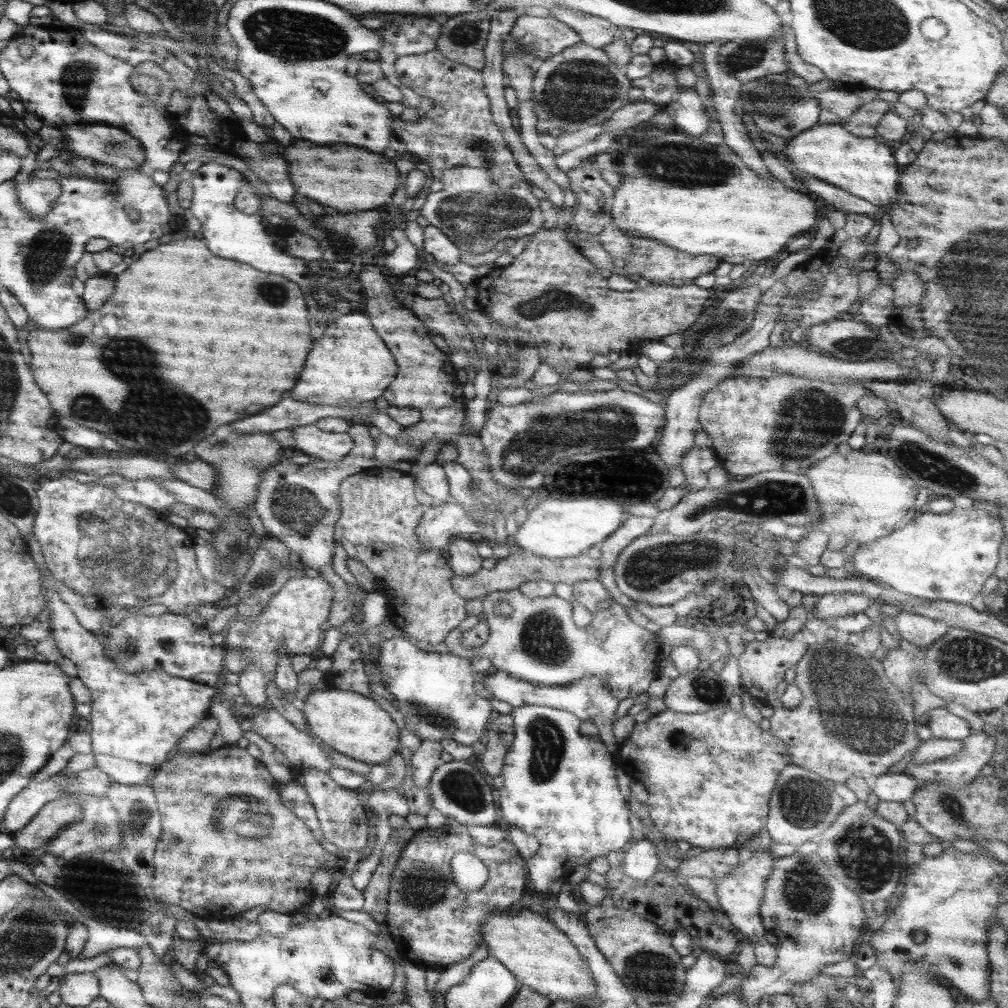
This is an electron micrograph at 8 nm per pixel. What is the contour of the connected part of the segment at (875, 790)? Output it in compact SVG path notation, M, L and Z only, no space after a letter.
M883 773L869 781L871 794L877 796L883 802L900 802L910 800L913 791L917 788L917 782L901 773Z

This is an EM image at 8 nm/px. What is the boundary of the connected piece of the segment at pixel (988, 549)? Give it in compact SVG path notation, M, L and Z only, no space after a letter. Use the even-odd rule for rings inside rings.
M953 507L946 513L921 514L913 518L907 526L901 524L887 536L873 540L855 550L850 558L855 575L869 580L879 580L885 586L901 594L917 597L925 601L949 601L953 604L969 605L969 602L987 589L985 580L995 572L999 560L999 546L1002 543L1002 525L999 518L985 510L973 507Z

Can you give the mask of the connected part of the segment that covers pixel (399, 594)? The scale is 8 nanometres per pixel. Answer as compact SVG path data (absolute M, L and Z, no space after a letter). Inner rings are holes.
M382 465L377 466L377 476L373 476L369 469L361 474L347 476L337 489L340 513L334 522L332 536L335 542L341 544L347 558L363 564L373 574L375 584L381 585L387 599L387 618L394 626L425 646L435 646L444 642L446 634L465 618L466 600L453 591L451 577L454 575L447 559L441 557L439 549L425 549L417 543L414 536L415 526L427 507L415 500L415 486L414 480L408 474Z

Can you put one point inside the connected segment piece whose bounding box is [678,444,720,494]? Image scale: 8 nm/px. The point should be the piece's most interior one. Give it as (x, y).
(695, 463)

